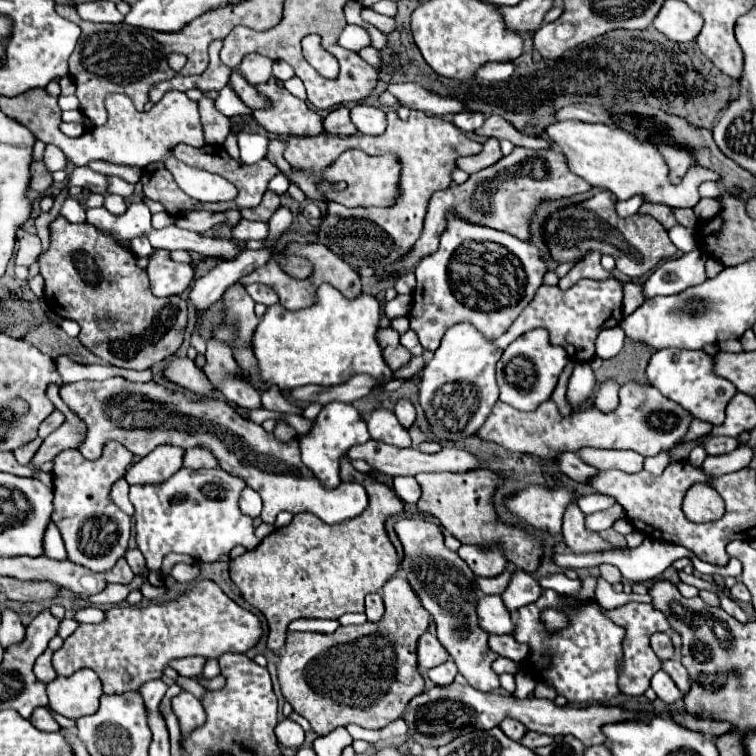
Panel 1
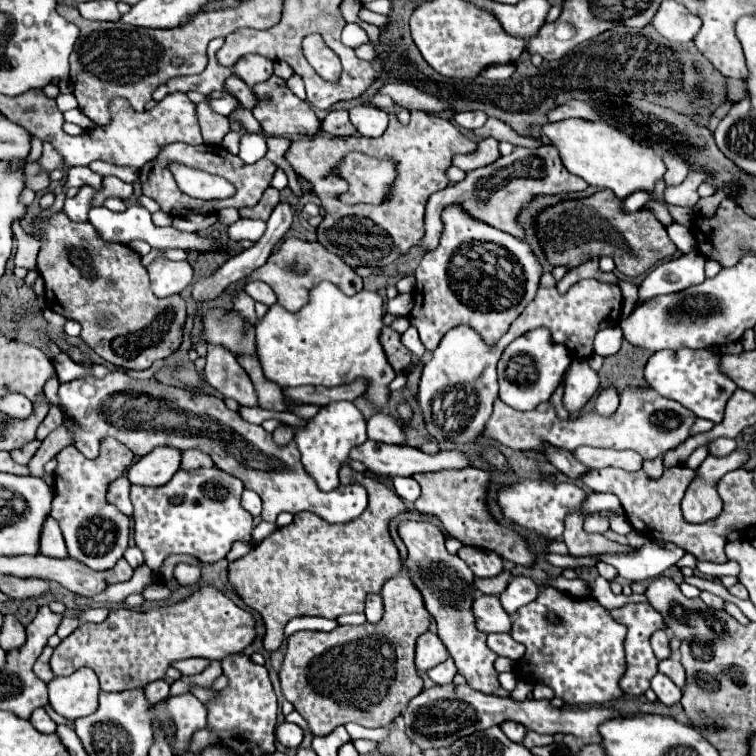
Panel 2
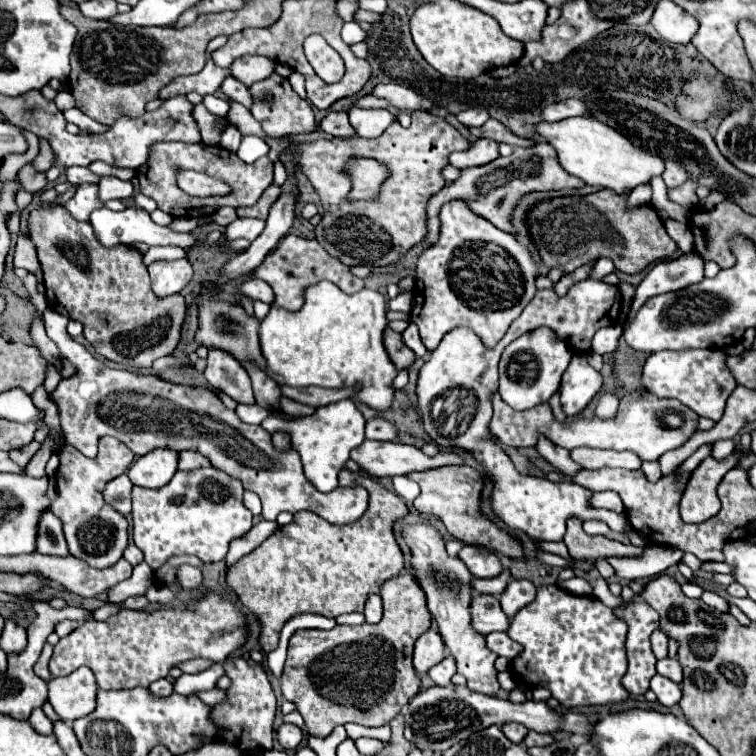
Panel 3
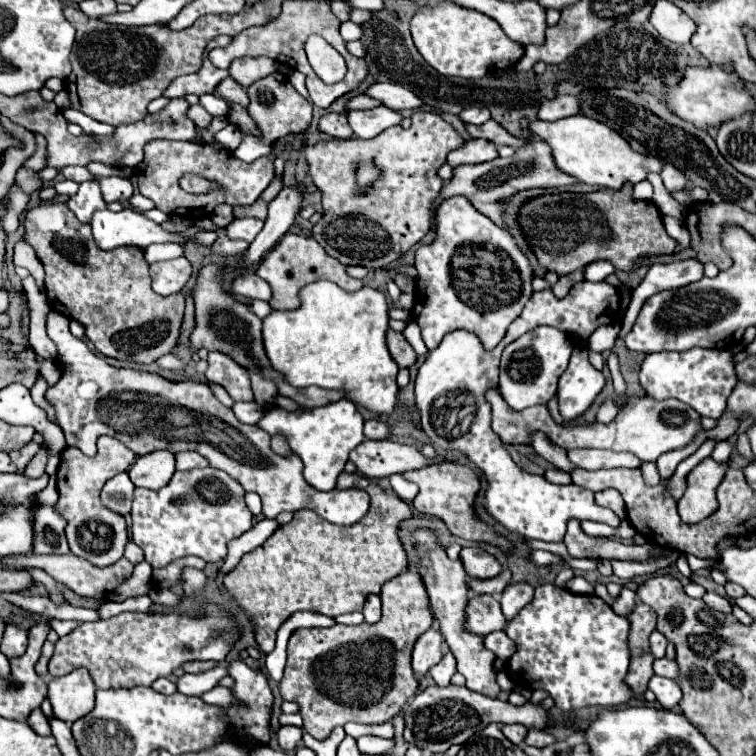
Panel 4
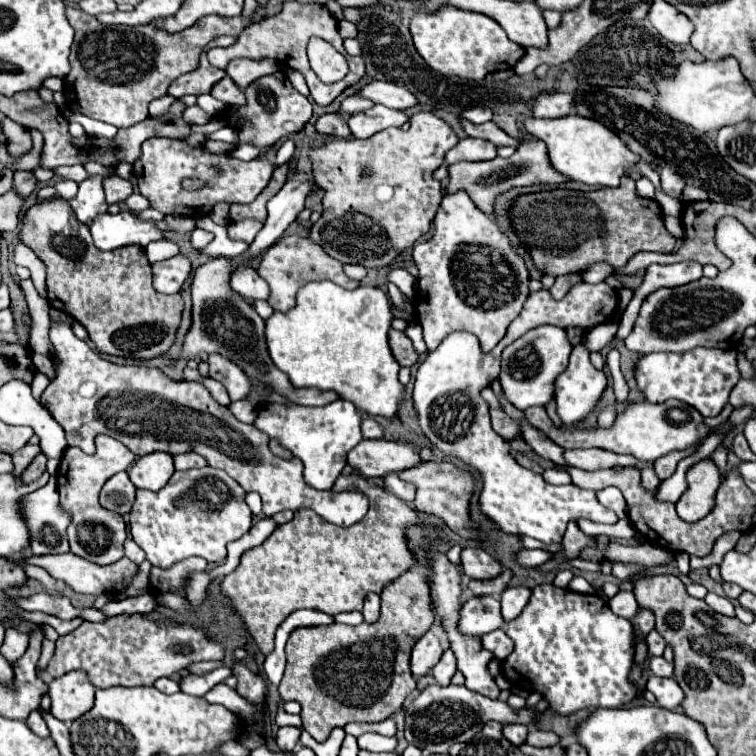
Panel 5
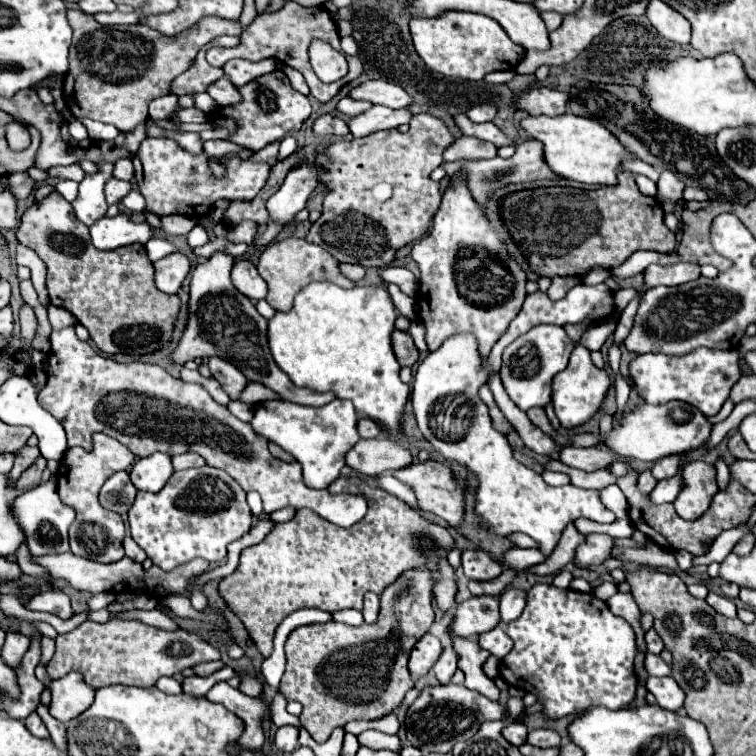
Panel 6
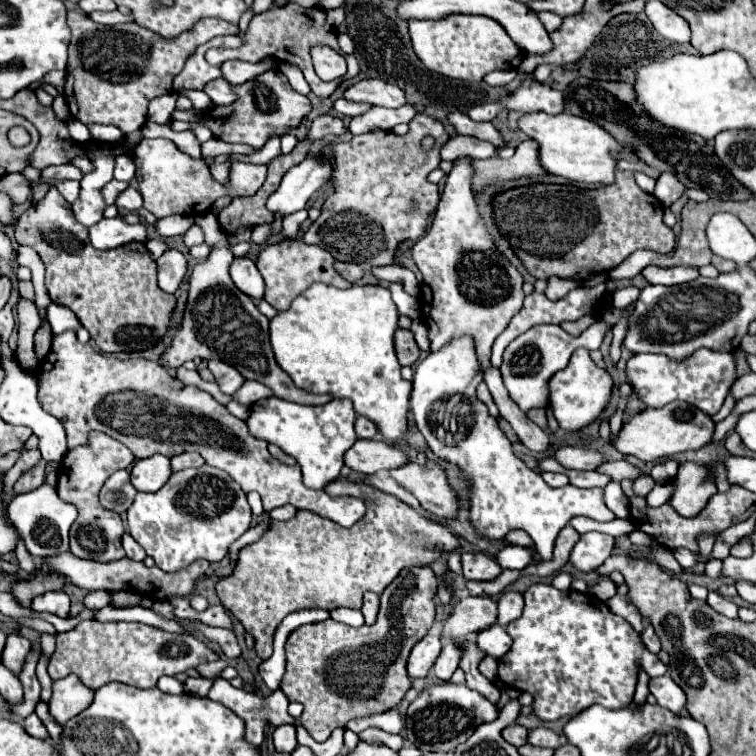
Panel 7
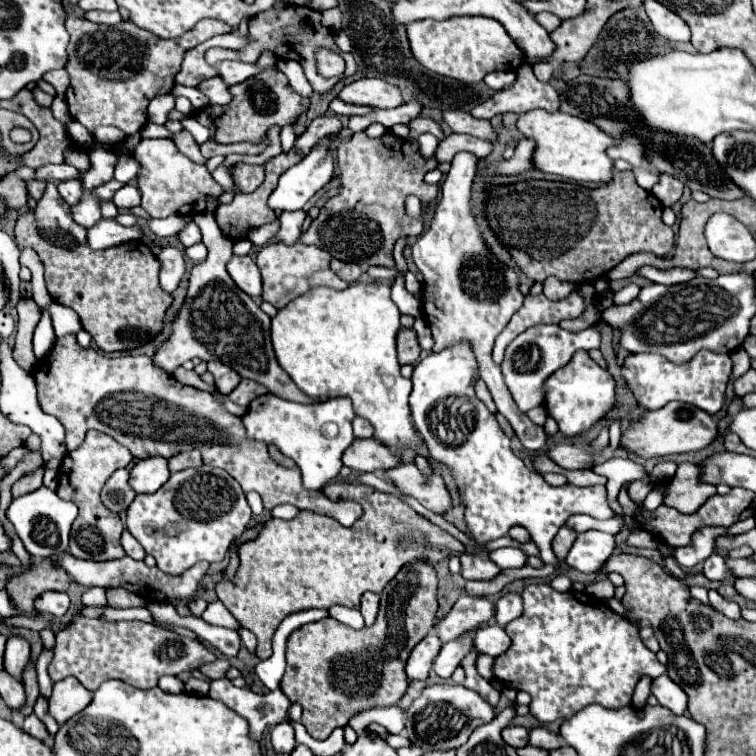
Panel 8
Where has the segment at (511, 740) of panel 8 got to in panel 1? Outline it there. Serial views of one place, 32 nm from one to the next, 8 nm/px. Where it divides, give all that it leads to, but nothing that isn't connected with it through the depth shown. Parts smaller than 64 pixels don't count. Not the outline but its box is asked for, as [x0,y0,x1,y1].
[500,718,526,742]

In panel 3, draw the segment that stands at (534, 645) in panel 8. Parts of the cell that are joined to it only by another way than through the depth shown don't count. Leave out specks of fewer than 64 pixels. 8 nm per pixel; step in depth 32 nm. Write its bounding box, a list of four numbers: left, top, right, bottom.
[506,584,682,708]

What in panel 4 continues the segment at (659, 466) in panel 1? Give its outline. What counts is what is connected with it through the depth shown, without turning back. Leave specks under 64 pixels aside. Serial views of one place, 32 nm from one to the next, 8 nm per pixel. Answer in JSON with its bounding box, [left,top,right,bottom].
[640,462,660,486]

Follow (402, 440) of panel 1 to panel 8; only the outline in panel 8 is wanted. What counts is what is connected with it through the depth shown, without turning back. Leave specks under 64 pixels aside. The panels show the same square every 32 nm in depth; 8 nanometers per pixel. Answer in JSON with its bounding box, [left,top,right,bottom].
[352,418,372,438]

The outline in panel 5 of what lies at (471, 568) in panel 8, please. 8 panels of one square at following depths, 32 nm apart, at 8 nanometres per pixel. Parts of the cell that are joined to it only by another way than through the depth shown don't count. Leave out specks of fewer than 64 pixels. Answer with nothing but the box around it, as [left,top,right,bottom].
[462,548,502,580]

